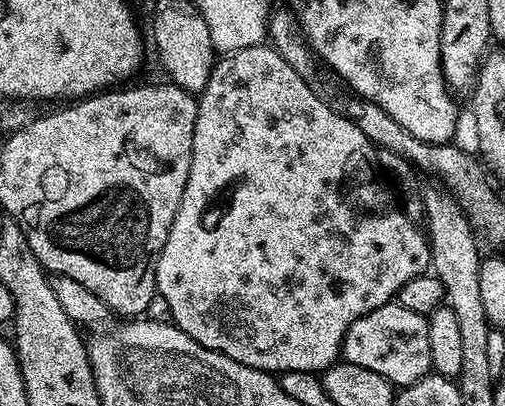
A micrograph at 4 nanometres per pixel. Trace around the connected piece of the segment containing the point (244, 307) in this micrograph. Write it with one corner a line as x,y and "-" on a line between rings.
262,43
257,46
249,46
245,50
228,52
222,58
216,59
215,69
211,71
209,82
205,86
205,90
198,93
197,99
199,109
197,110
197,126
194,127
193,132
193,158
189,166
189,178
185,182
185,194
181,198
179,209
173,218
173,226
165,238
165,246
159,251
155,261
157,295
165,298
165,302
169,302
169,310
175,327
180,328
185,334
189,334
189,338
193,338
201,346
205,346
209,350
225,354
245,366
256,368
262,372
282,374
293,370
301,370
302,372
322,374
340,359
343,351
343,339
346,337
349,328
353,326
353,322
357,322
357,318
361,318
381,306
392,303
407,282
424,275
428,271
431,262
428,237
422,231
419,233
415,229
418,228
416,221
407,216
403,220
399,220
399,216
391,216
391,220
383,220
383,216
375,216
375,220
363,220
363,140
365,134
356,126
355,121
346,120
341,114
337,114
332,108
325,106
325,102
321,102
321,98
317,98
317,94
313,94
313,90
309,90
305,78
301,78
301,74
297,74
297,70
293,70
293,66
289,66
289,62
285,62
285,58
281,58
281,54
277,49

